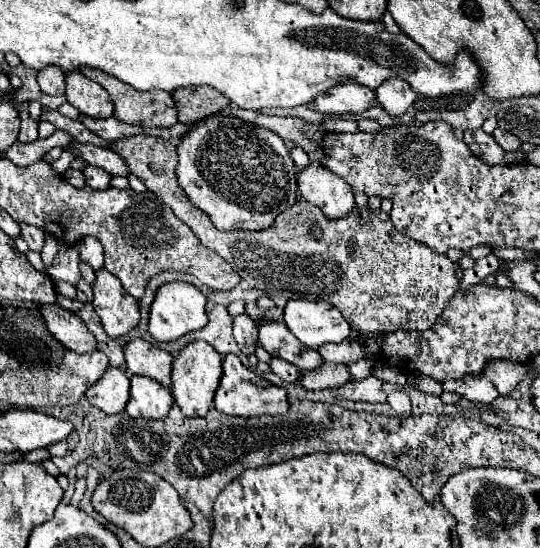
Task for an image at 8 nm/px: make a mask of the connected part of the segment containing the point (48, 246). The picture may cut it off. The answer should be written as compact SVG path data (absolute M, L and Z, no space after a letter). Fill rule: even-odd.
M44 234L44 246L40 250L40 256L42 256L42 260L44 260L46 266L52 266L58 248L60 248L60 242L54 240L54 238L50 238L50 234Z

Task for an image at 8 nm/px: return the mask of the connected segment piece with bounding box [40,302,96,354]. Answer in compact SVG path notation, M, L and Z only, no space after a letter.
M60 304L52 306L40 306L42 318L46 322L48 332L68 350L74 352L94 352L96 350L96 338L86 328L86 324L70 310L62 308Z

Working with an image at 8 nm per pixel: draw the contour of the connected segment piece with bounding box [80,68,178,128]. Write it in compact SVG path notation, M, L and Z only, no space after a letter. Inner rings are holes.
M82 68L82 74L86 74L86 78L98 82L100 86L104 86L114 102L114 118L132 126L142 126L142 128L168 128L174 126L178 122L176 116L176 106L172 100L172 94L166 94L164 90L148 90L148 92L138 92L132 86L126 86L124 82L120 82L118 78L110 76L110 74L102 74L102 70L96 68Z

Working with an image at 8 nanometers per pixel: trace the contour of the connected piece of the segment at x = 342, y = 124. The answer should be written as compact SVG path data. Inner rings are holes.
M324 120L322 128L330 128L330 132L358 132L356 120Z

